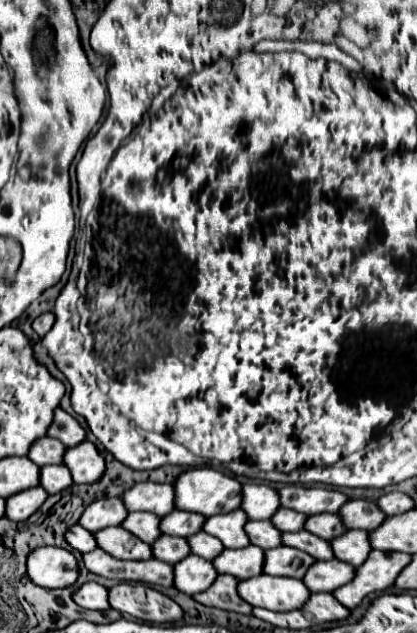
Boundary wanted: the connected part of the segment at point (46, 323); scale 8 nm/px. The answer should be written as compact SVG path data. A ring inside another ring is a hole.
M43 313L43 315L39 315L39 317L33 321L33 331L35 331L39 337L43 337L43 335L53 327L53 323L55 323L55 315L53 315L53 313Z

